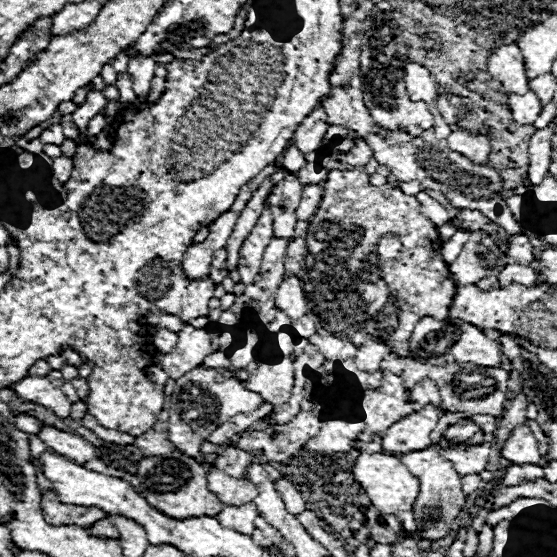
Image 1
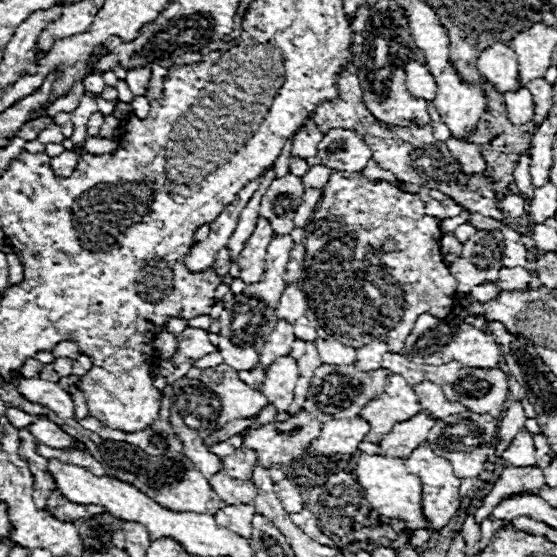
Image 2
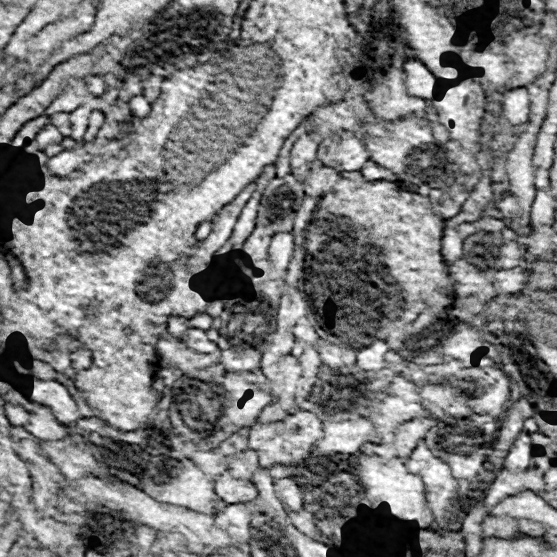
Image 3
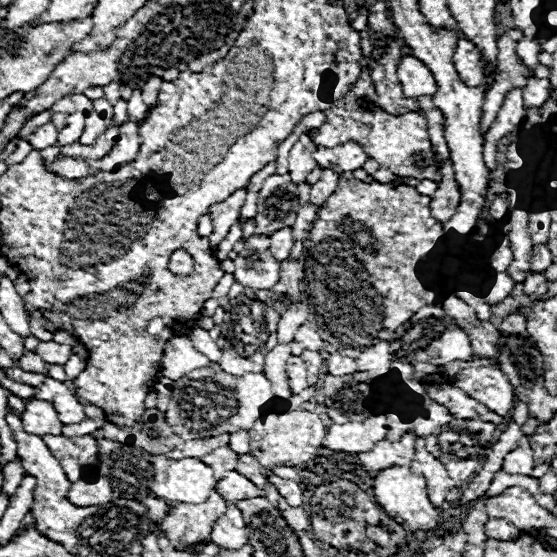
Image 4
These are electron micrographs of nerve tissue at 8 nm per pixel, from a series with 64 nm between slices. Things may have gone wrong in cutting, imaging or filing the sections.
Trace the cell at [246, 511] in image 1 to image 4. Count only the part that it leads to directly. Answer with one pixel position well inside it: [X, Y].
[230, 532]

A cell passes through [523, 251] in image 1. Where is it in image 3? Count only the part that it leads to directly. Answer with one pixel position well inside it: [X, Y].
[511, 255]

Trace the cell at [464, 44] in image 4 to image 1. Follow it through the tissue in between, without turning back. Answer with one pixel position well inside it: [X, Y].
[505, 63]

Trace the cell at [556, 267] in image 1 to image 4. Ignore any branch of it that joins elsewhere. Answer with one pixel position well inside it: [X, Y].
[537, 285]

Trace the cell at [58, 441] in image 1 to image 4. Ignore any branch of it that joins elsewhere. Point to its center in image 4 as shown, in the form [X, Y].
[40, 418]

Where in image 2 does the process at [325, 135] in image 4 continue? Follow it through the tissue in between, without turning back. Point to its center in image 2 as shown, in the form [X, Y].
[413, 154]

